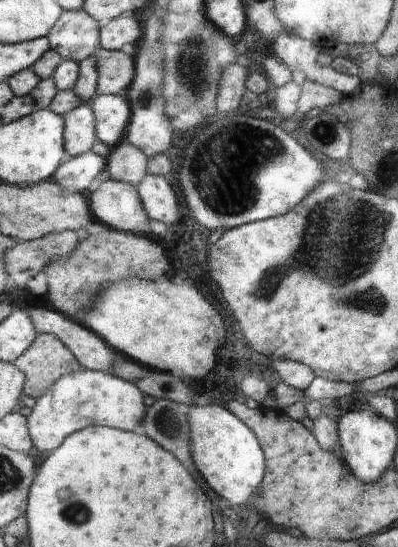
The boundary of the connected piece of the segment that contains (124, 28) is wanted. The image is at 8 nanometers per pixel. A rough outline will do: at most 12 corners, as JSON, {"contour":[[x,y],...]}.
{"contour":[[118,16],[100,26],[100,47],[137,45],[134,18]]}

